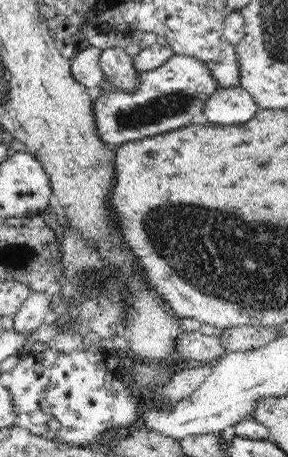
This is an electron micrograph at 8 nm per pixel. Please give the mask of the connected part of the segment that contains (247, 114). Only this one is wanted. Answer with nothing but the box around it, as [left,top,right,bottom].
[203,87,260,126]

